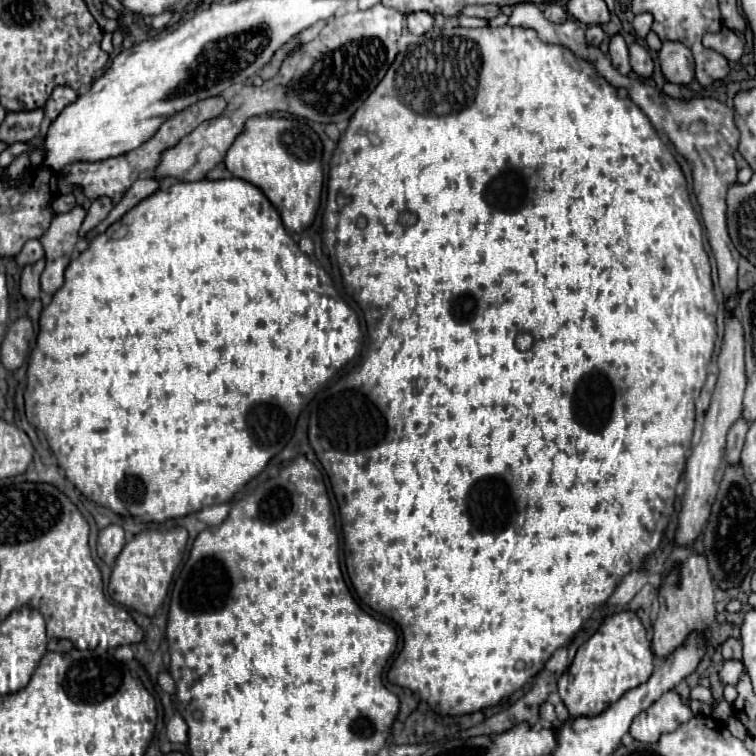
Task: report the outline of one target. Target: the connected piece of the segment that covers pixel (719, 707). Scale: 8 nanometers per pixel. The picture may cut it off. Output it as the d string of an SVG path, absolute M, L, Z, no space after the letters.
M719 701L719 703L713 707L711 715L713 715L715 719L721 719L721 721L725 721L729 715L733 715L733 707L731 707L727 701Z

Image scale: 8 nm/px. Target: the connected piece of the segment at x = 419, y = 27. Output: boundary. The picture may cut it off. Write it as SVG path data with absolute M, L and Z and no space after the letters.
M419 11L409 13L407 15L407 29L413 33L413 35L423 35L433 27L433 17L426 11Z

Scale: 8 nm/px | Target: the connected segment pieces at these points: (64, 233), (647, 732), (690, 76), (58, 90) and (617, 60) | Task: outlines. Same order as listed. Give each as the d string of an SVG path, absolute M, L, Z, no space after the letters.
M73 207L69 213L55 215L49 231L41 237L45 249L45 271L41 273L41 291L53 295L63 285L63 273L71 261L71 253L79 239L79 227L87 211L83 207Z
M675 689L667 691L659 701L655 701L649 709L639 713L629 729L633 739L637 741L657 741L663 733L675 731L679 725L687 723L693 717L689 705L683 703Z
M665 41L659 49L659 65L667 81L687 85L695 79L695 63L691 51L683 43Z
M65 85L55 87L53 93L51 93L51 97L49 97L49 101L47 101L47 105L43 107L43 109L45 109L45 115L47 115L49 119L55 119L55 117L61 113L61 109L63 109L65 105L73 103L75 99L77 99L77 91L73 91L71 87L65 87Z
M613 35L611 43L609 43L609 57L613 67L621 73L621 75L629 75L631 73L631 65L629 65L629 51L627 51L627 43L621 35Z

